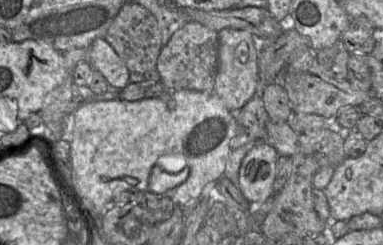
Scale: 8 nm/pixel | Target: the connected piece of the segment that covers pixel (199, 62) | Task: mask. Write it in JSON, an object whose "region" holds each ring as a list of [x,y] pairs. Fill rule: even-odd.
{"region":[[[189,21],[177,30],[168,43],[161,48],[155,68],[160,74],[160,82],[168,90],[195,90],[214,92],[215,76],[218,67],[218,32],[195,21]]]}

